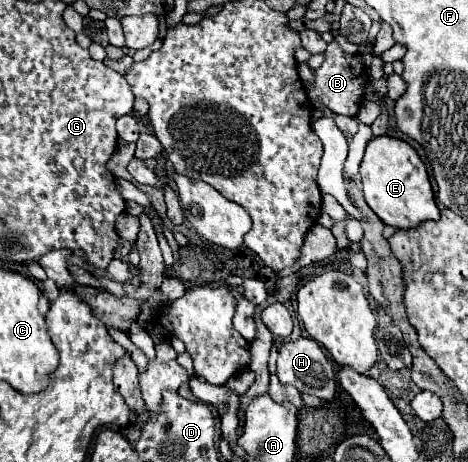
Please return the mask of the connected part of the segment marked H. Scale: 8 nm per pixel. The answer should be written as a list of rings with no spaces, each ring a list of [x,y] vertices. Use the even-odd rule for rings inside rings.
[[[299,338],[299,340],[285,340],[279,346],[279,358],[277,358],[277,378],[281,384],[293,384],[299,392],[319,396],[321,400],[331,400],[335,396],[335,372],[333,362],[325,356],[323,348],[311,340],[311,338]]]

